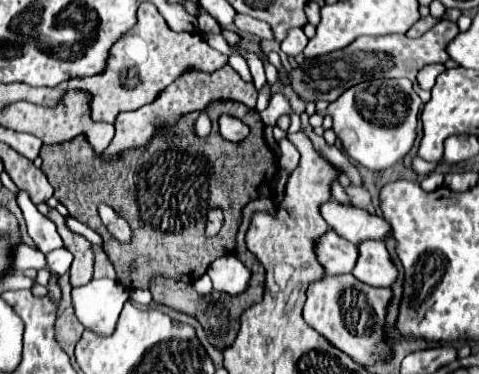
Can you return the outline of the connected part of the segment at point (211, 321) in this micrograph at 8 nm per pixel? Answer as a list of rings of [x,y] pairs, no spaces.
[[[259,198],[259,200],[253,200],[245,206],[243,210],[243,224],[239,228],[239,234],[237,234],[237,258],[241,258],[241,262],[245,262],[245,266],[249,266],[249,270],[253,270],[253,282],[249,286],[249,290],[245,290],[245,294],[239,294],[239,296],[225,296],[225,294],[219,294],[217,292],[211,292],[211,300],[209,298],[203,298],[199,296],[191,284],[185,284],[185,282],[177,282],[177,280],[167,280],[167,278],[153,278],[151,282],[151,294],[153,294],[153,300],[157,304],[165,304],[177,312],[183,312],[183,314],[189,314],[193,316],[201,326],[203,330],[207,332],[207,338],[213,342],[213,346],[217,350],[225,350],[233,344],[233,340],[237,338],[237,332],[239,332],[239,318],[241,314],[263,300],[263,294],[265,294],[265,268],[261,266],[261,262],[255,258],[253,252],[249,252],[247,244],[245,244],[245,234],[247,234],[247,228],[251,224],[251,218],[255,212],[269,212],[273,214],[275,212],[275,204],[269,200],[269,198]]]

